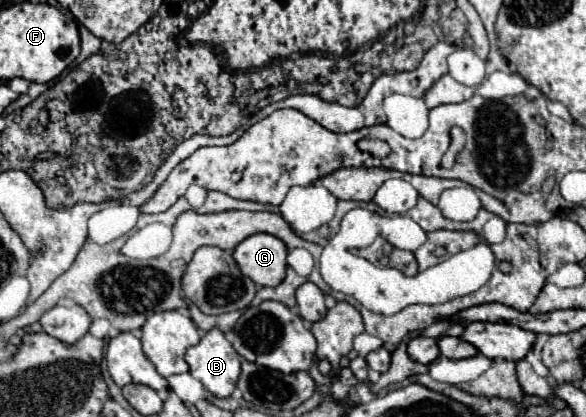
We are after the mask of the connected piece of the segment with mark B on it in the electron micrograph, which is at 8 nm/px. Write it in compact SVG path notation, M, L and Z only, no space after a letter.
M211 329L185 353L189 373L215 397L229 397L241 373L241 355L219 329Z

